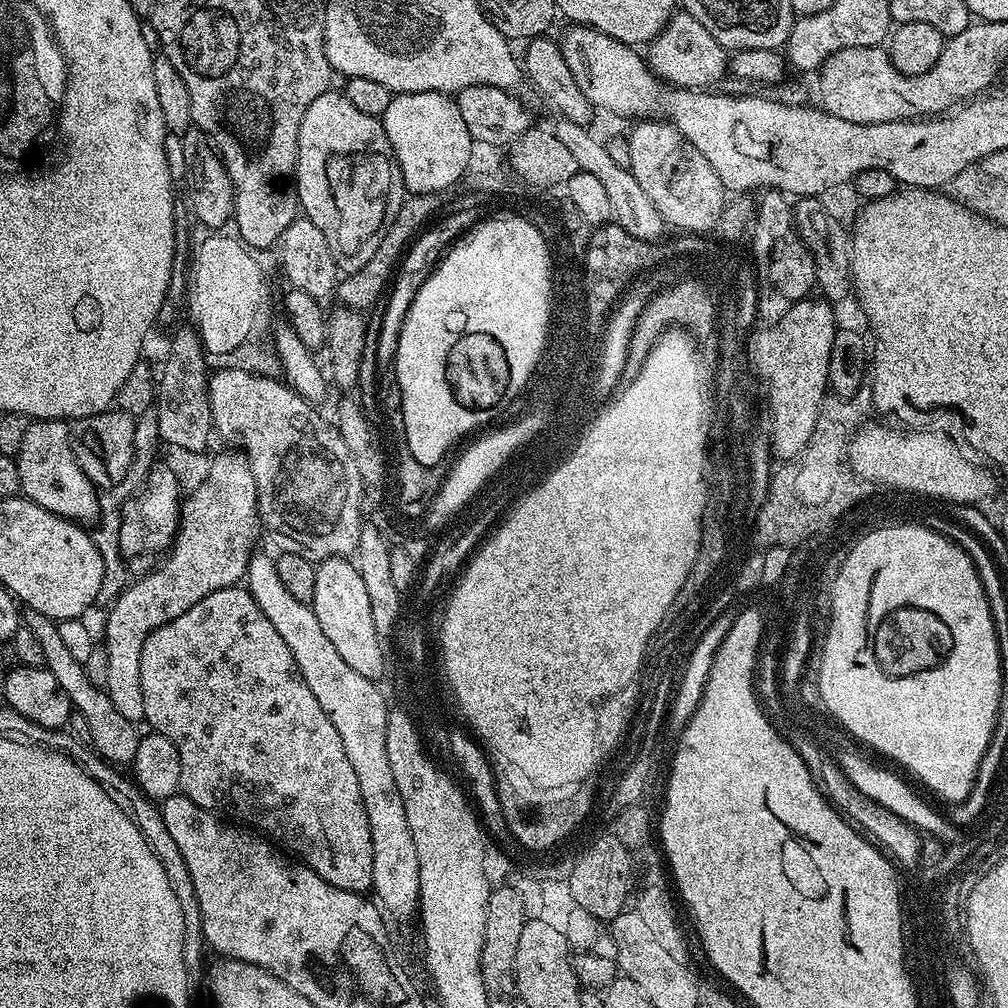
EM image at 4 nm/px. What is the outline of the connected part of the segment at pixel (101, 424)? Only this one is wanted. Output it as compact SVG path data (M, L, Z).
M119 410L99 412L93 416L83 416L80 420L73 420L72 453L76 455L78 466L97 489L116 488L128 476L132 468L132 459L138 456L134 446L134 430L136 420L128 413Z

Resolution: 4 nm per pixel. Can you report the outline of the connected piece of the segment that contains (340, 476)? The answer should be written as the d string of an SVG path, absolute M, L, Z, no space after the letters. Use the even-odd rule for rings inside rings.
M224 366L211 373L208 377L209 406L212 411L212 422L217 433L224 435L226 439L236 439L239 447L245 456L248 457L248 465L254 474L254 486L256 487L256 511L260 517L260 523L265 529L277 532L280 536L285 536L289 540L293 549L299 550L303 555L319 562L329 560L332 556L337 556L339 552L348 552L356 543L357 524L359 523L359 497L360 483L357 463L350 454L349 447L340 437L336 426L327 424L318 413L315 412L313 405L307 400L303 400L294 389L288 387L283 379L271 380L271 375L257 374L246 369L231 366Z

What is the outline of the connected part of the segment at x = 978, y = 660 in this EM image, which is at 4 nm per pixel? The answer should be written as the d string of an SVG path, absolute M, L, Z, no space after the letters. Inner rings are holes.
M933 529L925 532L918 530L894 530L880 532L880 540L864 540L860 548L856 548L853 559L846 565L844 582L840 584L838 595L838 619L832 623L830 648L820 657L820 690L831 704L831 710L840 716L839 727L849 737L858 738L861 745L876 744L880 752L892 752L892 756L904 768L909 768L926 787L937 792L947 802L965 800L976 781L978 766L988 749L992 732L996 728L996 718L1000 708L1001 658L999 642L992 620L988 598L983 590L975 566L967 553L947 536L936 533Z

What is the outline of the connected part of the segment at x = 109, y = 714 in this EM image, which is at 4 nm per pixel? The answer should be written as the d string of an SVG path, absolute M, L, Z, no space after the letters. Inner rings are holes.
M29 611L26 616L26 626L34 630L38 642L42 642L42 650L45 654L44 667L50 674L54 674L54 678L58 678L58 686L62 686L66 698L70 698L73 709L84 719L84 724L88 727L88 736L92 739L90 744L96 755L113 766L131 765L142 737L137 730L139 728L137 723L126 718L116 709L105 689L95 688L92 685L88 675L84 673L81 660L74 658L74 654L70 654L65 633L57 621L51 620L46 614Z

